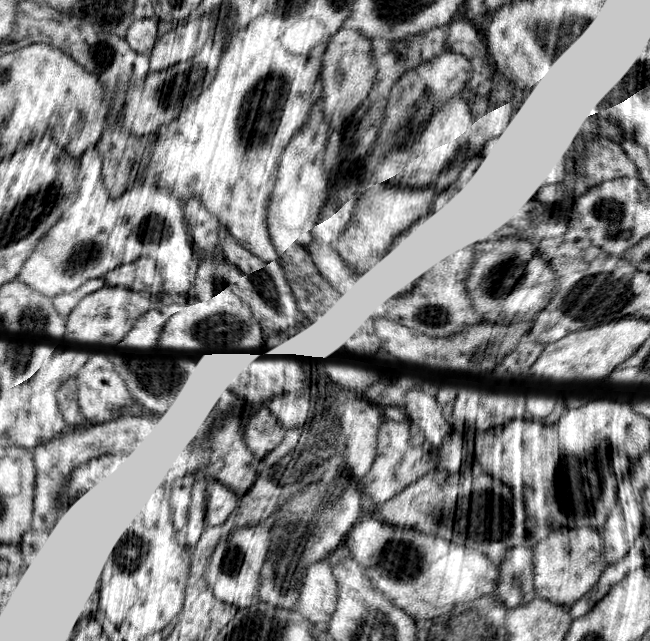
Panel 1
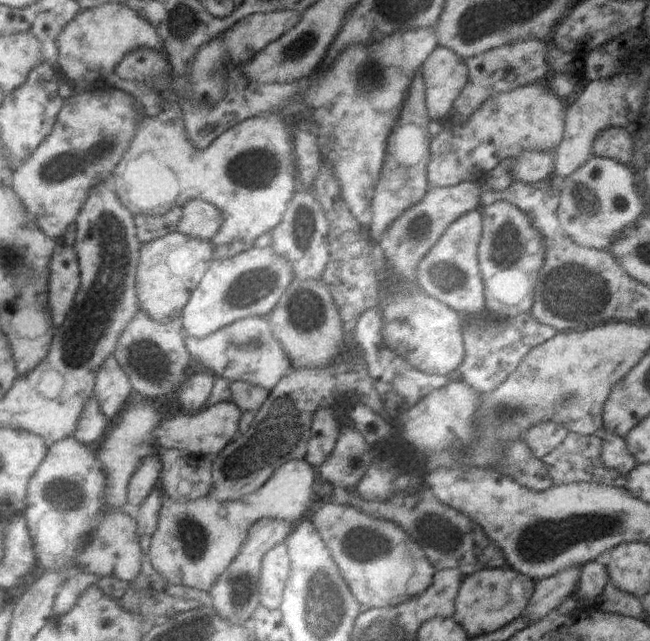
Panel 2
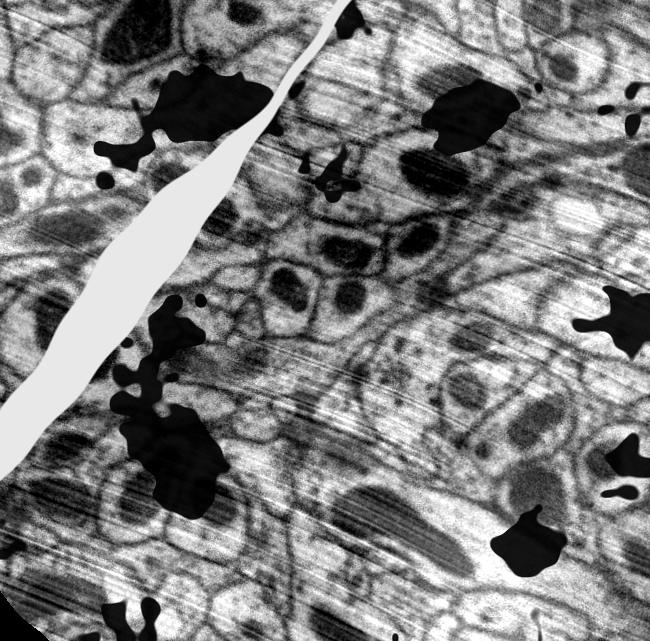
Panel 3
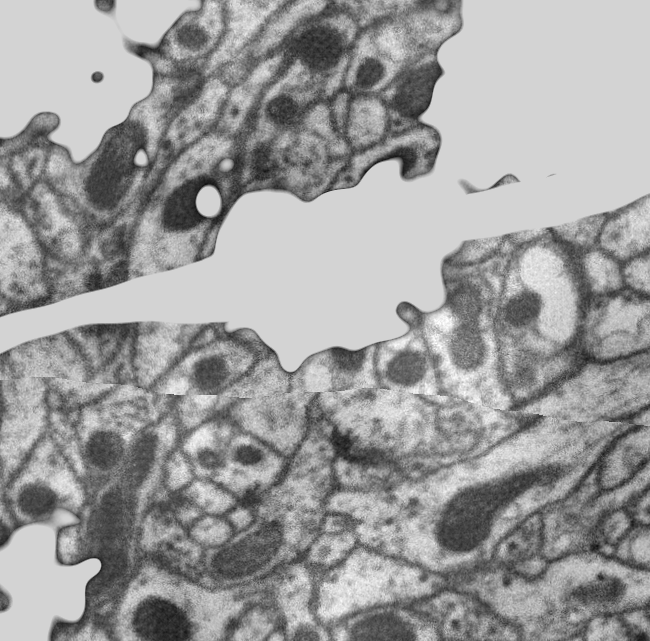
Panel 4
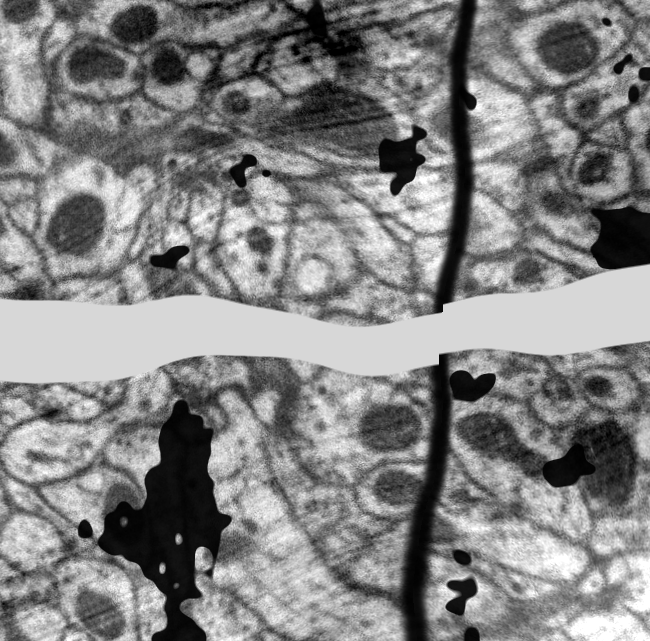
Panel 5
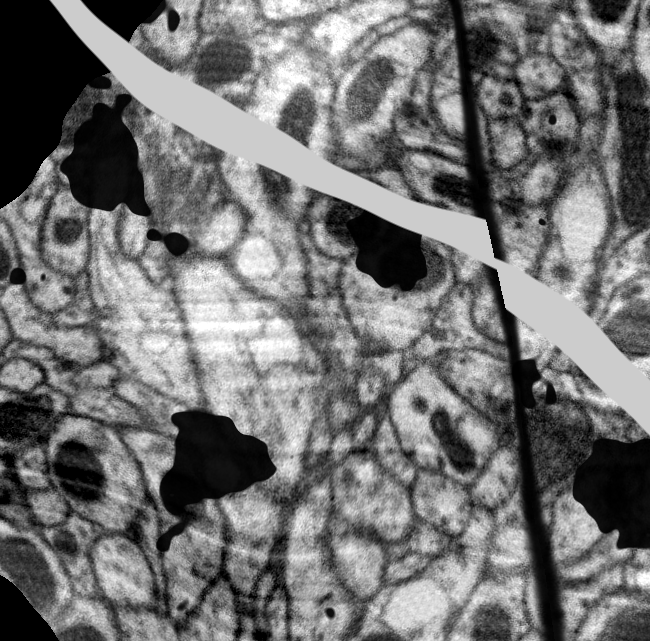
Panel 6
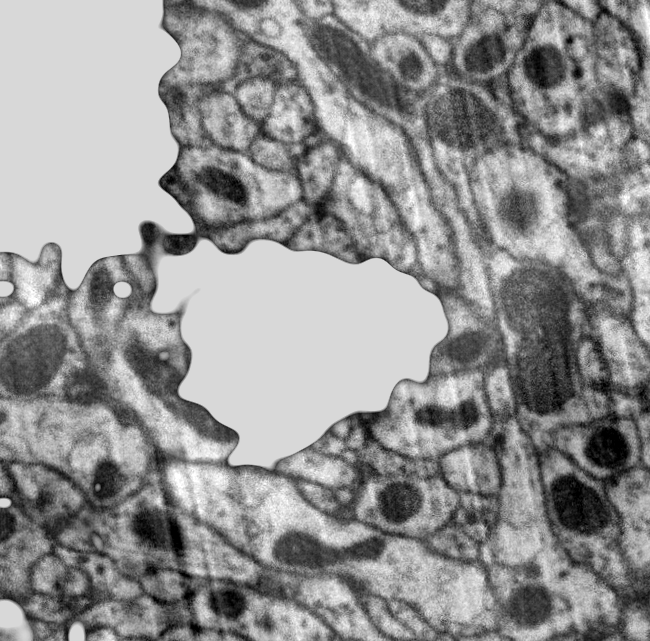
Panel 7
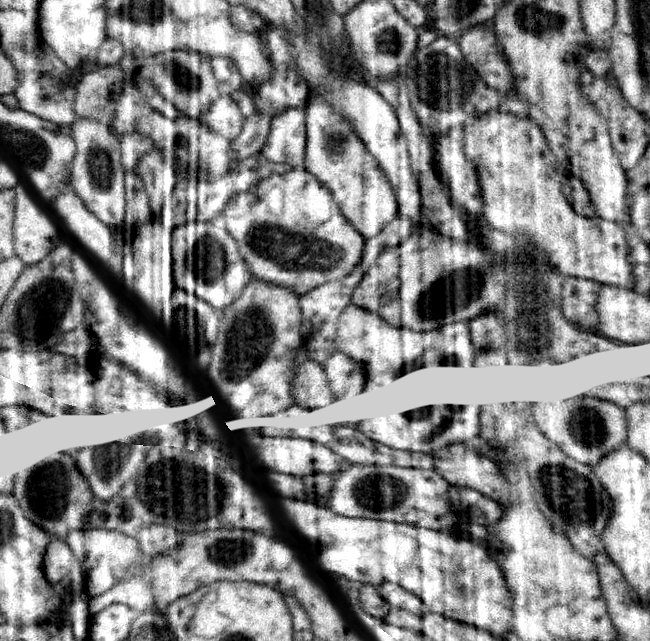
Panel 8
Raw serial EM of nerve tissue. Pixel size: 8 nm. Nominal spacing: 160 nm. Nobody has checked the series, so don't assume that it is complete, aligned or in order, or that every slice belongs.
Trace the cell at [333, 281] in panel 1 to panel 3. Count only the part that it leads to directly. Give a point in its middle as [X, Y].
[471, 390]

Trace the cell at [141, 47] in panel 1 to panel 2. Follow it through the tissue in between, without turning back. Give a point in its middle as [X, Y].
[221, 2]

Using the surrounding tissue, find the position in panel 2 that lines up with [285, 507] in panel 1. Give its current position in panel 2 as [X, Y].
[248, 497]

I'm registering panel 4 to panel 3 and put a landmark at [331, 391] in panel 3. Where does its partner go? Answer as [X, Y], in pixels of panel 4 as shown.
[348, 477]

